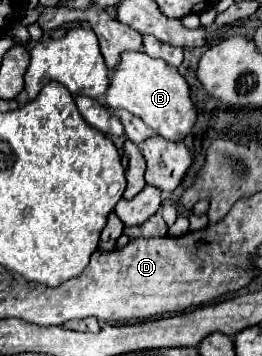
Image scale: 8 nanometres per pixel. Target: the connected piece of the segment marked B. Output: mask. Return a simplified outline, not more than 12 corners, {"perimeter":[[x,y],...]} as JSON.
{"perimeter":[[128,51],[106,103],[182,141],[198,111],[178,69]]}

